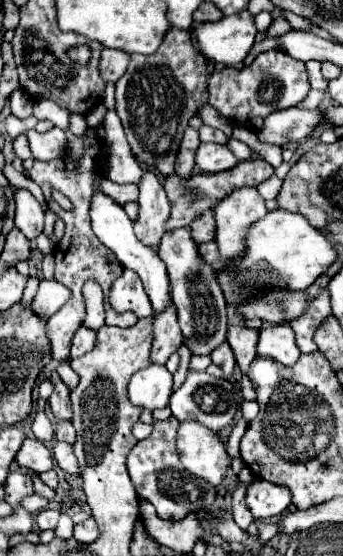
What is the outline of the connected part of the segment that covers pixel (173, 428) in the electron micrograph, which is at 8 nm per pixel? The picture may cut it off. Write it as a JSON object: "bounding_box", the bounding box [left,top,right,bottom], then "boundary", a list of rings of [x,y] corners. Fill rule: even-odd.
{"bounding_box":[127,417,215,519],"boundary":[[[169,417],[165,421],[153,421],[153,433],[147,439],[139,441],[127,457],[129,477],[137,489],[137,495],[153,503],[159,517],[163,519],[179,519],[185,517],[185,513],[189,511],[205,511],[215,501],[215,487],[207,485],[205,481],[181,469],[175,449],[177,429],[179,429],[179,421],[175,417]],[[189,477],[193,477],[193,487],[185,487],[189,483]]]}

